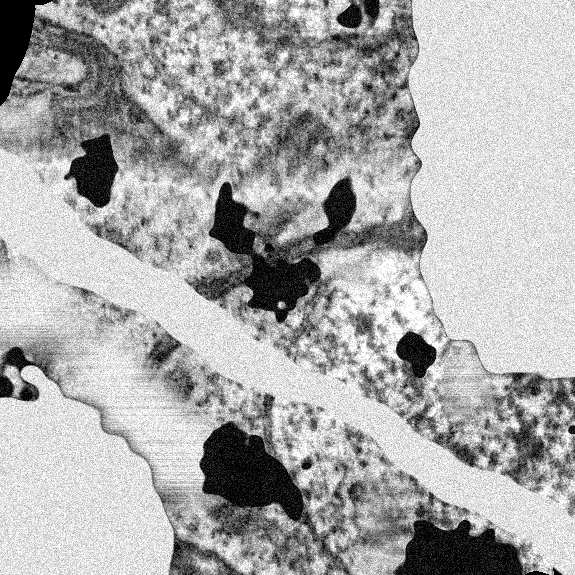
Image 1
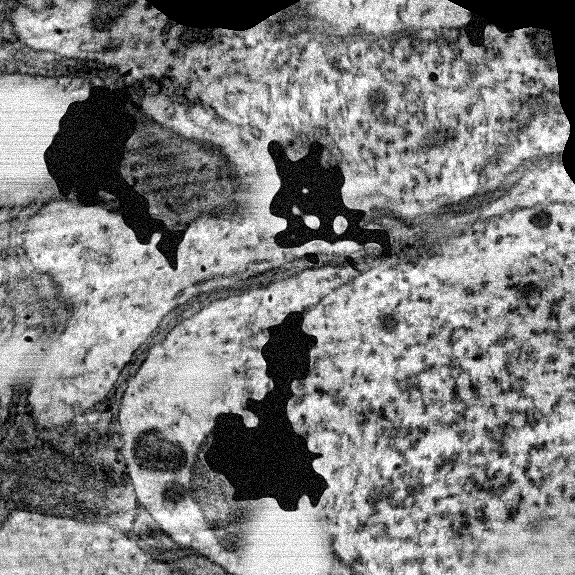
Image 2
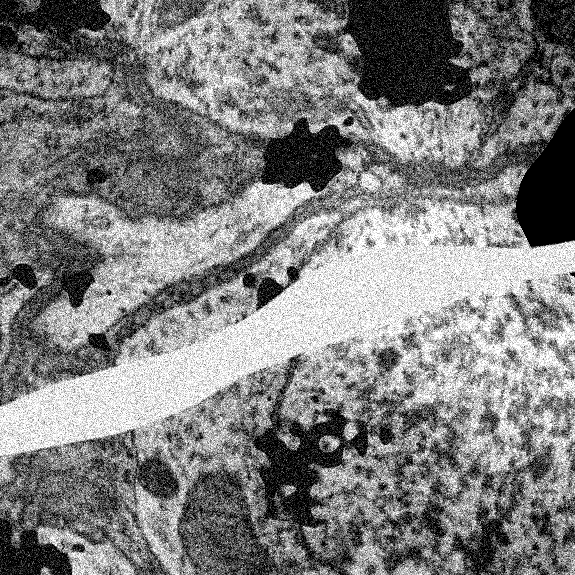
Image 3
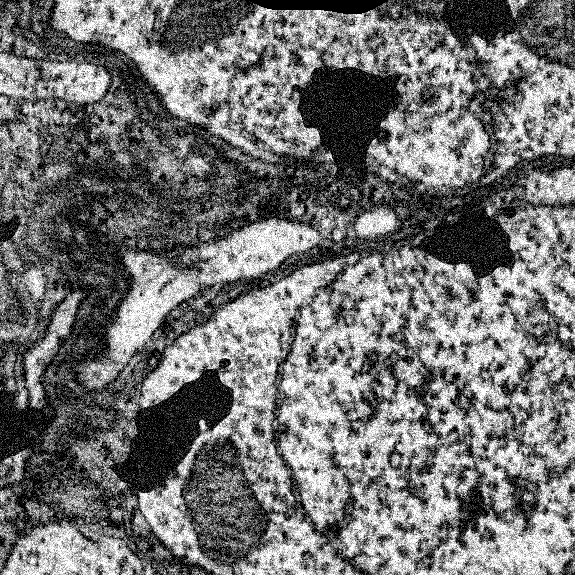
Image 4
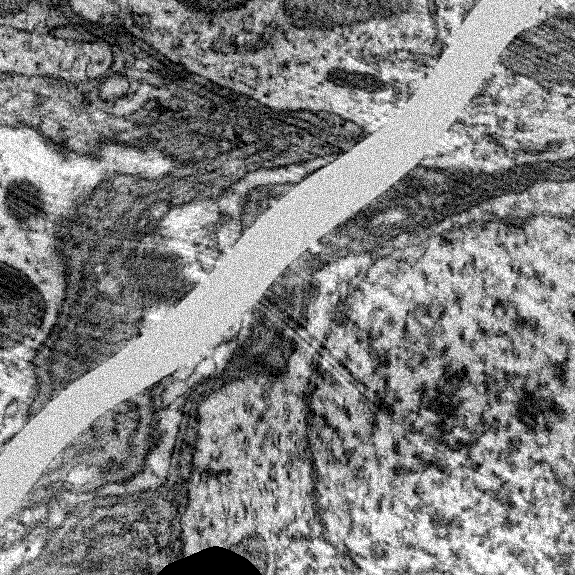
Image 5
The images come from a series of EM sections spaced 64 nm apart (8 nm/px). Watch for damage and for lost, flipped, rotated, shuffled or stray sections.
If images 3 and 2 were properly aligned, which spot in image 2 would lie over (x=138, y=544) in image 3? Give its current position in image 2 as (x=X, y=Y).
(x=139, y=525)

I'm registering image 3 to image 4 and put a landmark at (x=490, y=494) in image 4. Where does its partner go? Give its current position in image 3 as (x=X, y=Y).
(x=504, y=531)

